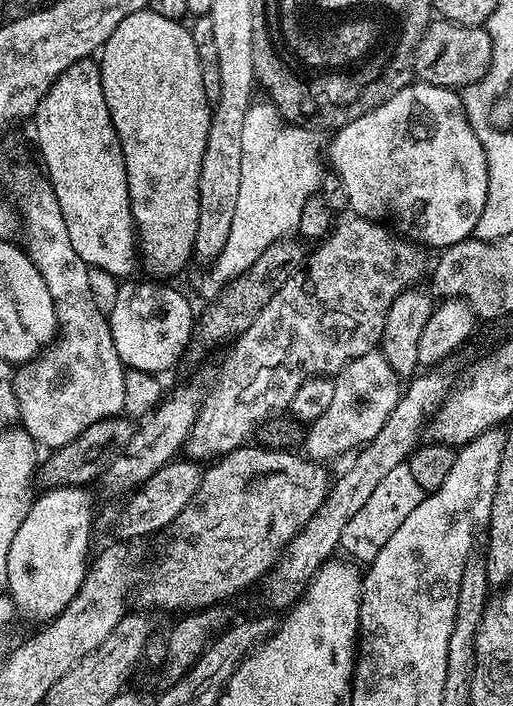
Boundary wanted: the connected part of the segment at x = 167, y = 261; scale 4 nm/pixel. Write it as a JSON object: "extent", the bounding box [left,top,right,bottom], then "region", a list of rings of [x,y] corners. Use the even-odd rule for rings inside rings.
{"extent":[98,7,213,278],"region":[[[151,7],[138,9],[118,23],[110,38],[105,40],[103,47],[98,52],[98,63],[102,74],[102,90],[106,94],[106,106],[110,110],[110,118],[114,122],[114,130],[120,139],[122,154],[126,162],[126,182],[130,190],[130,206],[132,217],[136,223],[136,238],[138,252],[148,263],[148,268],[153,272],[153,277],[168,278],[175,272],[180,272],[188,264],[188,259],[193,259],[195,235],[198,233],[199,216],[199,171],[202,170],[202,158],[206,151],[207,135],[210,134],[210,124],[213,105],[206,98],[206,86],[202,86],[202,66],[200,65],[200,48],[196,40],[184,29],[185,25],[179,20],[162,18],[162,14],[154,14]]]}

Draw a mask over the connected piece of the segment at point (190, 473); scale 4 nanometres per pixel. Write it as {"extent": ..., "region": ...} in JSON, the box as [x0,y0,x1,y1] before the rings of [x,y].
{"extent":[114,458,201,542],"region":[[[177,458],[162,470],[158,470],[127,497],[128,505],[122,512],[119,511],[114,524],[114,530],[120,535],[117,537],[124,542],[133,542],[132,540],[138,539],[139,536],[152,536],[163,528],[171,529],[182,514],[182,510],[186,510],[186,506],[196,497],[201,475],[201,465],[187,458]]]}

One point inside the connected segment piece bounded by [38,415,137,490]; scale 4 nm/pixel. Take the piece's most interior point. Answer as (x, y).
(84, 459)

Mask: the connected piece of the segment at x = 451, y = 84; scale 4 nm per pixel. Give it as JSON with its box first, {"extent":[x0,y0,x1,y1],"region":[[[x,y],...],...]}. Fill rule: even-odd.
{"extent":[414,18,492,90],"region":[[[436,18],[422,34],[414,56],[414,72],[423,83],[437,84],[443,88],[461,90],[470,83],[477,83],[485,76],[492,64],[492,36],[487,27],[471,24],[454,24],[450,20]]]}

